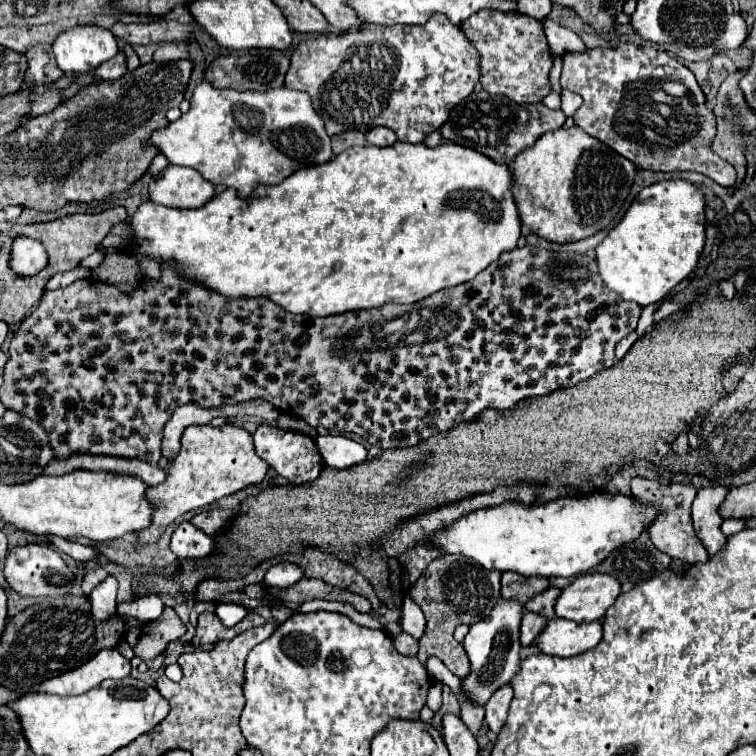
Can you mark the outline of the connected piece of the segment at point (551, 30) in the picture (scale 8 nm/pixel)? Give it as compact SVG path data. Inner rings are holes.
M545 19L543 25L545 25L545 35L547 35L547 41L549 41L549 47L551 47L553 55L561 57L567 51L587 51L589 49L581 41L581 37L577 33L573 33L571 29L561 27L559 23L555 23L551 19Z

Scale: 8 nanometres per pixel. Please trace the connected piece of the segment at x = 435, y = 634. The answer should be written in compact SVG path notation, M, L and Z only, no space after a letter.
M447 555L427 565L419 581L411 587L411 599L421 607L427 619L427 631L419 639L419 653L417 653L421 663L425 663L429 655L435 655L459 679L463 679L469 673L467 653L463 645L455 643L453 631L457 625L463 623L473 625L489 615L489 611L501 599L499 581L501 581L501 573L487 571L477 561L465 559L465 555Z

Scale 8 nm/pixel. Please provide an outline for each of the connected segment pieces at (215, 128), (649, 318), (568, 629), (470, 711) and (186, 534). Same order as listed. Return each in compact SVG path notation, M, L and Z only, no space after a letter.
M207 81L197 85L191 107L183 113L177 121L169 123L163 129L157 129L147 145L155 147L157 153L165 155L171 165L183 165L199 171L209 183L215 187L233 187L241 199L249 197L257 185L277 185L291 173L313 167L329 161L331 153L331 139L325 133L323 119L315 113L309 95L303 91L293 91L287 87L269 89L265 93L257 91L233 91L233 89L215 89Z
M653 303L649 307L643 307L643 313L641 313L641 319L639 319L639 325L637 325L637 333L643 335L647 331L649 325L653 325L653 313L659 309L661 303Z
M551 619L543 633L537 637L539 649L547 655L573 657L587 649L593 649L603 637L603 627L599 621L575 623L565 619Z
M461 703L461 719L469 727L473 737L479 737L479 729L481 729L481 723L483 723L483 713L485 713L483 707L473 707L473 705Z
M183 521L171 535L171 551L179 559L199 559L213 553L213 539L205 535L201 529L193 527L189 521Z

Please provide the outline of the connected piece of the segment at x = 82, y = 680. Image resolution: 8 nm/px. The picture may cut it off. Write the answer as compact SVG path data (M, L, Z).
M99 651L89 663L49 679L33 691L49 691L57 695L81 695L91 687L97 687L103 679L123 679L131 673L131 663L119 651Z

